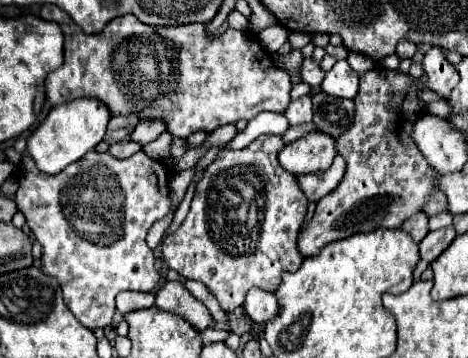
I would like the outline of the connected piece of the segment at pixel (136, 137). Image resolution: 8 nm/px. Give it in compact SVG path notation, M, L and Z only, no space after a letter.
M144 119L138 123L138 127L132 131L130 139L140 143L140 145L146 145L150 141L154 141L160 133L166 131L166 123L164 119Z

